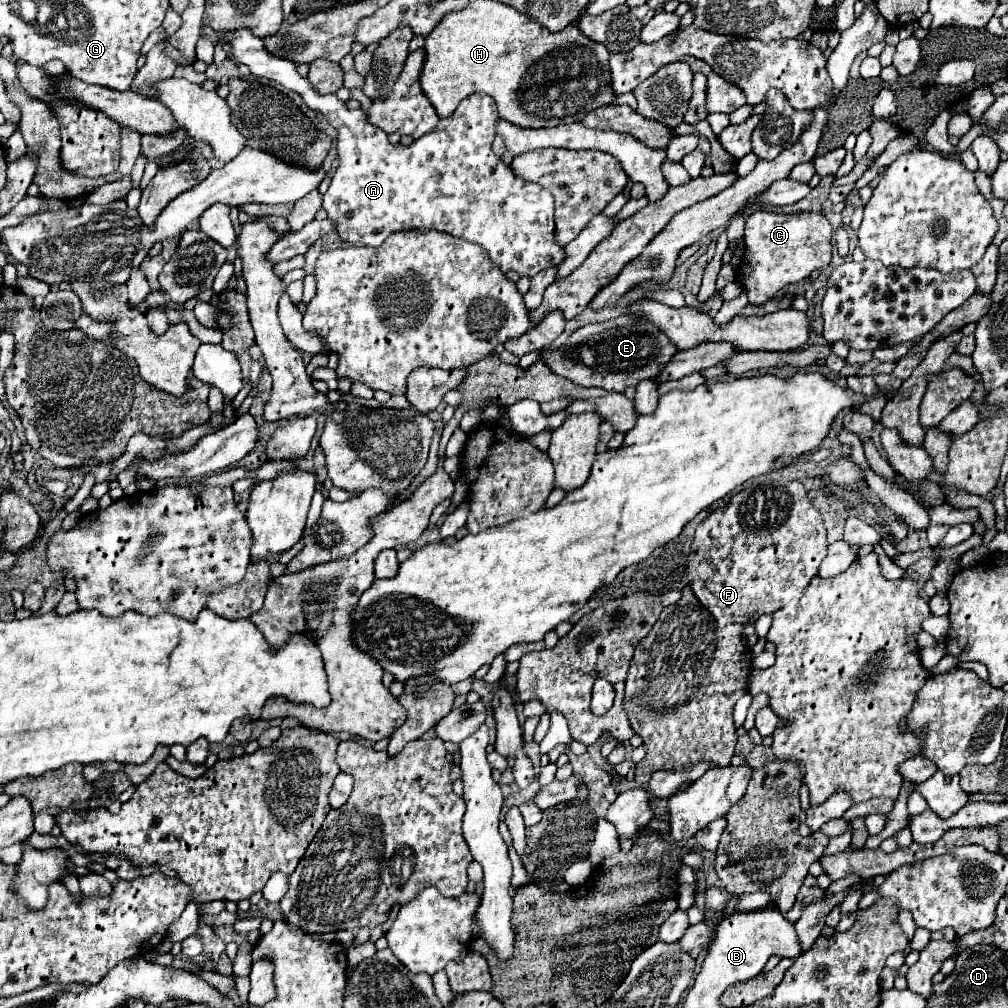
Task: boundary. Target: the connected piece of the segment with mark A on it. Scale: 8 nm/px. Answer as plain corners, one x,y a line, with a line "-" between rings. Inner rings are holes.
220,29
220,31
216,31
216,35
218,35
218,41
220,41
220,43
224,43
224,41
230,37
230,43
228,43
228,45
232,47
232,57
234,57
238,63
248,65
248,67
250,67
250,73
254,73
256,77
272,79
272,81
284,85
286,89
296,91
312,111
322,113
322,115
330,121
330,125
336,129
336,133
338,133
338,135
336,135
336,147
338,147
340,167
338,167
338,171
334,173
328,191
324,193
324,203
322,203
322,207
326,209
328,219
336,221
336,231
338,231
338,235
340,235
342,241
352,243
352,245
372,245
372,247
376,247
376,245
382,245
392,233
398,233
398,231
428,231
428,229
430,229
430,231
442,231
442,233
460,237
460,239
464,239
464,241
482,245
482,247
490,253
490,259
500,267
500,271
504,271
504,273
506,273
506,271
516,271
516,273
522,275
522,277
534,277
534,275
538,275
540,271
544,271
544,269
548,269
548,267
554,267
554,265
558,265
558,263
562,263
562,261
566,259
564,247
558,245
558,243
556,243
556,237
554,237
556,225
554,225
554,197
552,197
552,193
550,193
548,189
544,189
542,185
538,185
538,183
530,183
530,181
524,181
524,179
516,177
514,171
504,165
504,159
502,159
502,157
496,157
496,155
492,153
492,141
494,141
494,135
496,135
496,123
498,123
498,119
500,119
500,117
498,117
498,107
496,107
496,103
494,103
492,97
488,97
488,95
484,95
484,93
470,95
468,99
464,99
464,101
458,105
458,109
454,111
452,117
440,119
438,125
436,125
428,135
422,135
420,139
416,139
416,141
414,141
412,145
408,145
408,147
404,147
404,145
400,145
400,143
392,145
392,143
388,141
388,135
386,135
384,131
380,131
378,127
374,127
372,123
368,123
368,117
366,117
366,113
364,113
362,109
350,111
350,109
346,107
346,103
340,101
336,95
320,95
308,79
300,77
300,73
296,71
296,65
294,65
292,61
268,53
264,41
262,41
260,37
256,37
256,35
252,35
252,31
248,31
248,29

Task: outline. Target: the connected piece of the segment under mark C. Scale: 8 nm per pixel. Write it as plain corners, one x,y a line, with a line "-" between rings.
756,209
744,229
746,251
738,267
738,281
748,291
752,305
762,305
774,299
786,285
798,283
814,269
826,269
832,259
832,227
822,213
770,213

